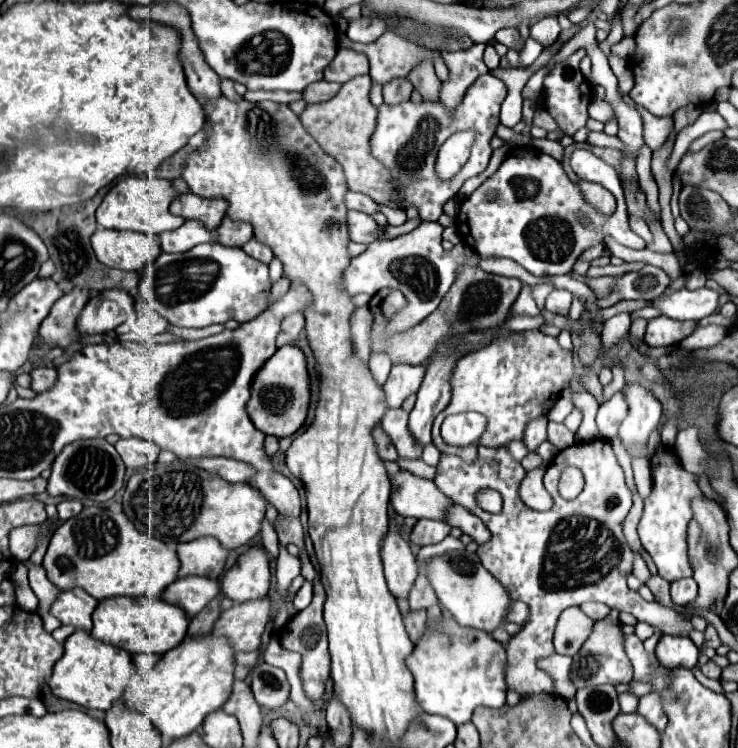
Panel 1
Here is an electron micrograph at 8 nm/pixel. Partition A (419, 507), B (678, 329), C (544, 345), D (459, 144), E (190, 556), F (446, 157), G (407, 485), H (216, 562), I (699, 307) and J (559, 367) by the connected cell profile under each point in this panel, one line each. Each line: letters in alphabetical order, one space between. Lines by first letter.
A G
B
C J
D F
E H
I

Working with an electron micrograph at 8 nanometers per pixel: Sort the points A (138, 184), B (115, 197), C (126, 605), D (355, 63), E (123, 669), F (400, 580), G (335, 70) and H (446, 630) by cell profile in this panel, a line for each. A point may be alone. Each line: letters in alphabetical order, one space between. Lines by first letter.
A B
C
D G
E
F
H

